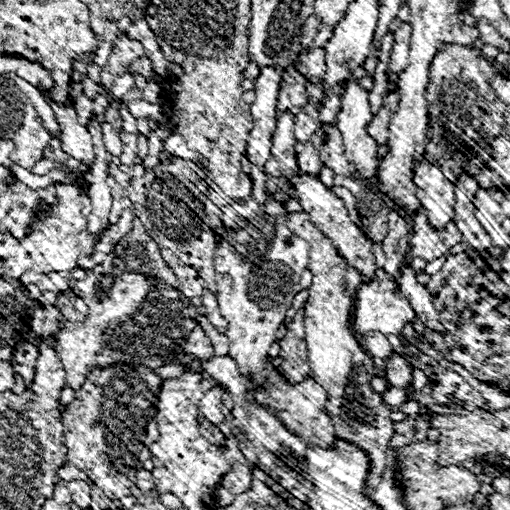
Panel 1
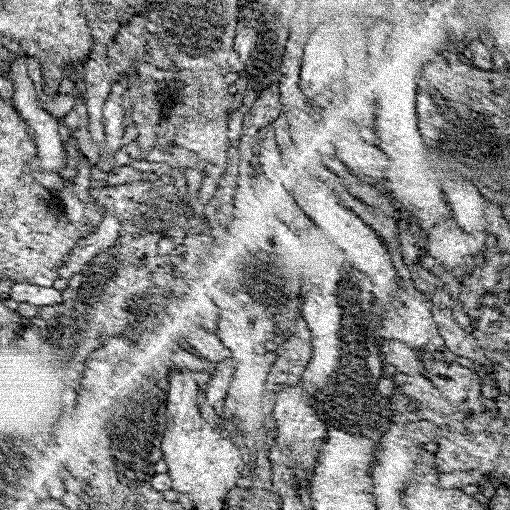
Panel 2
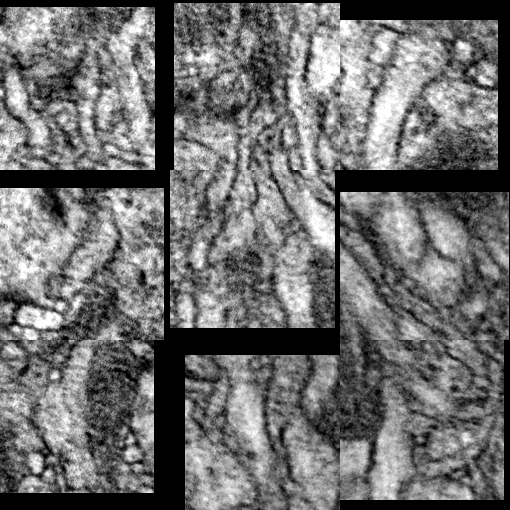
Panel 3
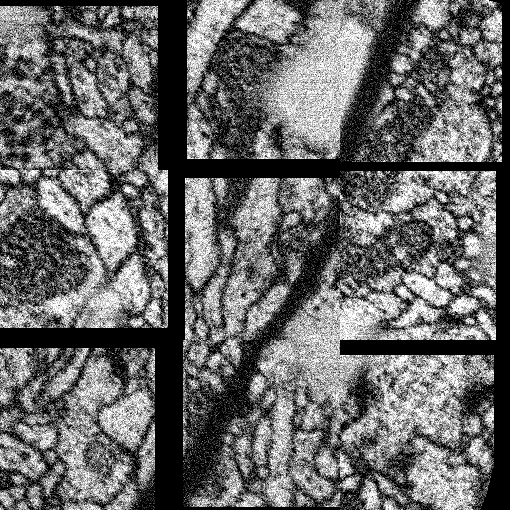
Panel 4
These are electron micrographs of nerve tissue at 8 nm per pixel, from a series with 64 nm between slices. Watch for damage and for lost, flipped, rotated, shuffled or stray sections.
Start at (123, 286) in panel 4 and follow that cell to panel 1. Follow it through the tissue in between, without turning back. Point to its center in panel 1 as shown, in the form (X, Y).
(353, 120)

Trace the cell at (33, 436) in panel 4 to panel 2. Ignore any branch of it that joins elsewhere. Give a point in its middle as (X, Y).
(376, 36)

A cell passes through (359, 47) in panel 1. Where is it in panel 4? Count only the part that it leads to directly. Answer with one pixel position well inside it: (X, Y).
(124, 421)

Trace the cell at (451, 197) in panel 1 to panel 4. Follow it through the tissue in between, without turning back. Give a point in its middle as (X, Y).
(59, 205)

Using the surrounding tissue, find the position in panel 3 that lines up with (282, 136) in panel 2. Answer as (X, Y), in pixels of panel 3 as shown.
(289, 134)

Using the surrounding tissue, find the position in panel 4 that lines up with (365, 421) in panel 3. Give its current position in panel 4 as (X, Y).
(232, 43)

